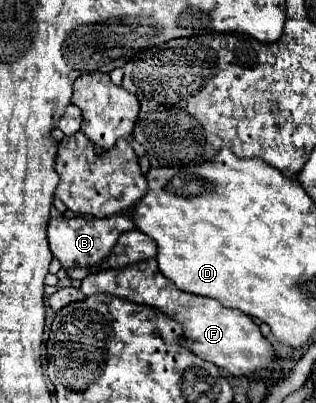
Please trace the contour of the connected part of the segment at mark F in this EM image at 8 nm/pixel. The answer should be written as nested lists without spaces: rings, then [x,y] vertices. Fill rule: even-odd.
[[[156,259],[134,263],[124,269],[108,269],[88,275],[82,281],[82,293],[110,293],[116,297],[130,299],[138,305],[156,307],[158,311],[170,315],[184,327],[184,337],[188,339],[188,347],[198,353],[202,359],[218,365],[224,375],[228,377],[240,377],[240,375],[256,375],[264,367],[270,367],[276,357],[272,351],[272,345],[264,339],[258,325],[248,317],[242,315],[242,311],[226,309],[218,301],[210,297],[198,297],[180,291],[170,279],[166,279],[156,265]]]

